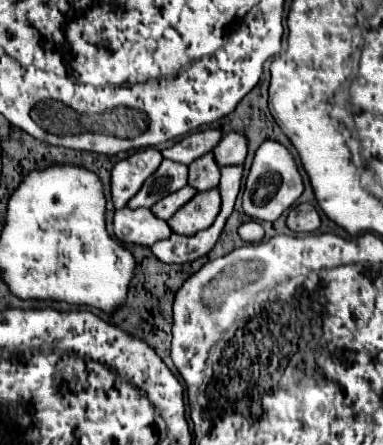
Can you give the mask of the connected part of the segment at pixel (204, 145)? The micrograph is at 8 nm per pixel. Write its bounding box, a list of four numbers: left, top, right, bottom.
[161,129,221,165]

